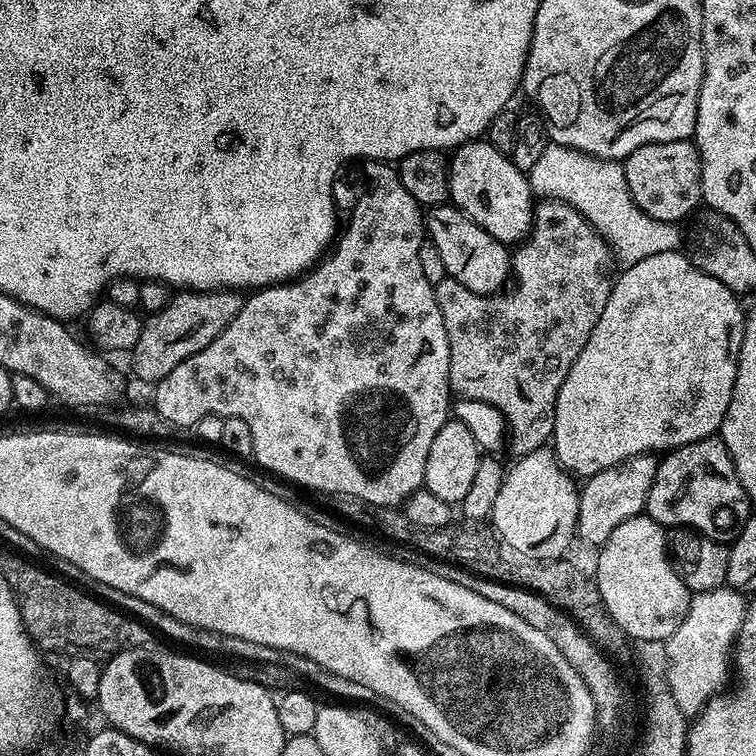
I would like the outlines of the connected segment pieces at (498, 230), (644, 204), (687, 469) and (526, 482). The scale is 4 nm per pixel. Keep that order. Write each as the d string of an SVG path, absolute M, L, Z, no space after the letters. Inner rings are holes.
M487 139L469 140L451 153L448 165L448 194L459 208L479 228L484 228L505 246L516 246L532 230L534 193L525 173L512 164ZM517 243L517 244L516 244ZM516 244L516 245L512 245Z
M691 139L644 144L630 153L622 163L626 174L626 186L634 202L646 214L650 214L650 218L676 224L687 221L701 207L700 151Z
M719 438L699 440L681 448L673 448L657 463L654 482L650 486L646 514L661 526L687 526L704 536L724 538L727 532L735 533L748 521L750 501L736 473L728 447Z
M552 450L532 452L529 456L519 457L515 462L517 464L512 469L507 469L501 490L494 501L490 515L491 527L497 537L525 561L559 560L571 546L572 536L574 540L577 535L580 505L577 481L564 471Z

